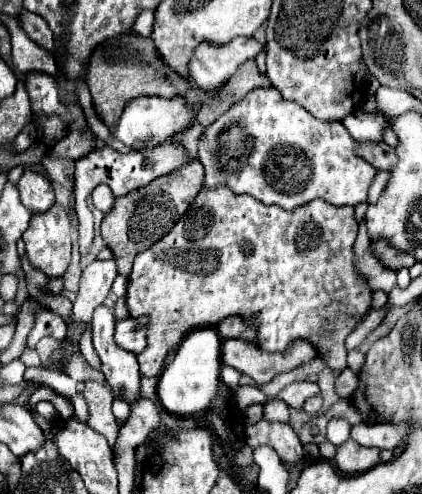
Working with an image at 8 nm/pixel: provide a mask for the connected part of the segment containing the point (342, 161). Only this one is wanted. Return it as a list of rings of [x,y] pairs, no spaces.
[[[274,87],[252,89],[244,99],[236,101],[220,119],[216,119],[198,139],[198,161],[204,165],[204,185],[226,185],[234,193],[252,195],[264,205],[280,205],[296,209],[314,199],[324,199],[332,205],[358,205],[366,201],[368,187],[376,175],[372,165],[354,153],[354,139],[338,121],[318,121],[304,107],[286,101]]]

